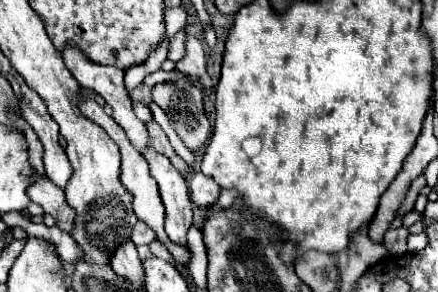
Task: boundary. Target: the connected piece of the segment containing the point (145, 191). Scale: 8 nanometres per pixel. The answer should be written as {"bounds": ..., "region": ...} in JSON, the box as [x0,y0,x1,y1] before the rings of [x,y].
{"bounds":[79,90,189,264],"region":[[[83,90],[79,92],[79,110],[83,110],[83,114],[85,114],[87,118],[91,118],[93,122],[97,122],[97,124],[111,136],[111,140],[119,146],[119,150],[121,150],[121,182],[123,182],[123,186],[133,194],[133,210],[135,210],[135,214],[137,214],[137,218],[143,220],[143,222],[147,222],[147,224],[157,232],[157,240],[167,246],[167,250],[173,254],[175,260],[187,264],[187,260],[189,260],[189,250],[183,248],[183,246],[173,244],[173,242],[167,238],[165,230],[163,230],[163,218],[165,218],[163,202],[161,202],[161,198],[159,198],[157,184],[155,184],[153,176],[149,174],[149,164],[145,162],[145,158],[141,158],[141,152],[131,146],[131,142],[129,142],[125,130],[121,130],[121,126],[117,126],[117,122],[115,122],[111,116],[107,116],[107,114],[103,112],[103,108],[101,108],[93,98],[89,98],[87,94],[83,94]]]}

